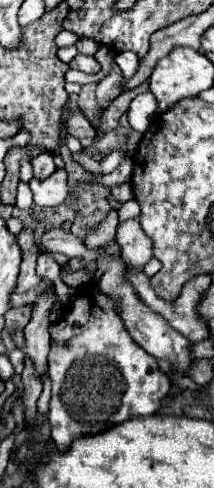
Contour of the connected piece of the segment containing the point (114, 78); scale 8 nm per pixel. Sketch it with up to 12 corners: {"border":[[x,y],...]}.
{"border":[[119,66],[101,80],[97,90],[97,102],[107,108],[119,94],[121,82]]}

